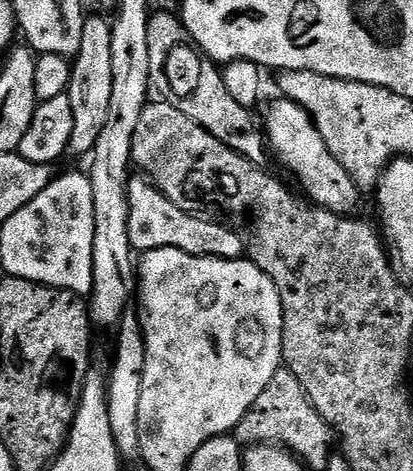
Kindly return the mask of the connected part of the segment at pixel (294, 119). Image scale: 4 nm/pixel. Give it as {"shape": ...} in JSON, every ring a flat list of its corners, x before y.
{"shape":[[278,99,264,117,264,132,271,154,278,156,278,161,302,184,301,192,319,209,331,209,334,213,350,215,358,205,360,190,352,183,348,171,336,163,334,156,328,151,328,143,314,126,314,121,295,101]]}

